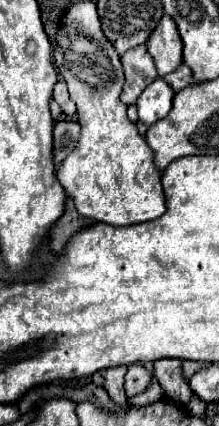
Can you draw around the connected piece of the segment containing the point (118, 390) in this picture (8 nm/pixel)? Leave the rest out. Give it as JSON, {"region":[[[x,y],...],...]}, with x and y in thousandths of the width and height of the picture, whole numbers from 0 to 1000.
{"region":[[[557,857],[557,862],[502,862],[502,866],[484,866],[475,885],[484,885],[475,908],[484,908],[493,927],[502,927],[530,946],[566,946],[566,941],[575,941],[575,923],[566,923],[575,862],[566,862],[566,857]]]}

